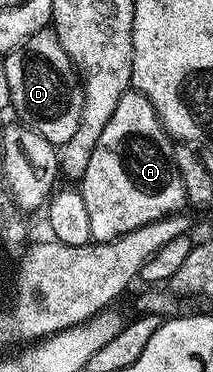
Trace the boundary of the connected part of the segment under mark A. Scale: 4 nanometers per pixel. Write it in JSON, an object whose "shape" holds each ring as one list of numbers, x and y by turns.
{"shape":[[136,90,123,93,79,176,79,191,91,218,94,241,118,240,139,226,147,226,147,222,186,207,185,187,173,157,174,147,149,99]]}

